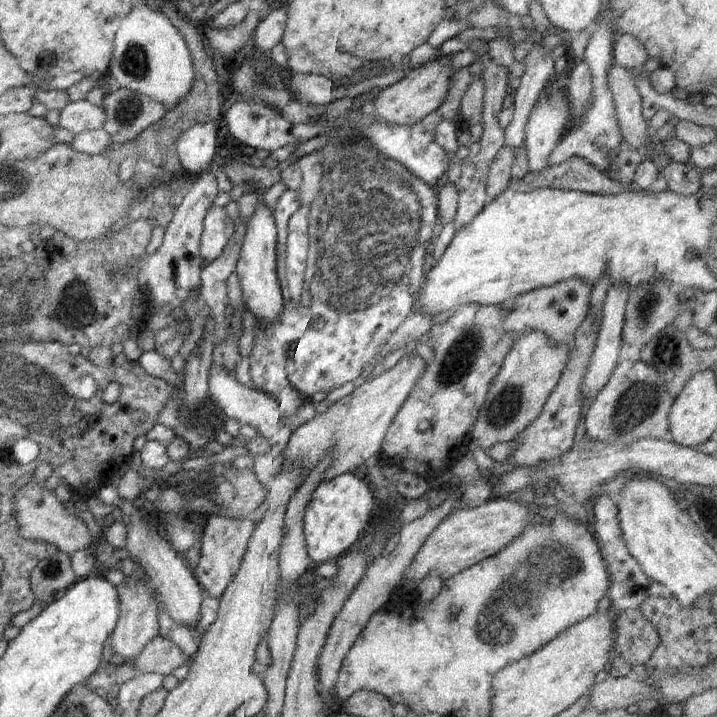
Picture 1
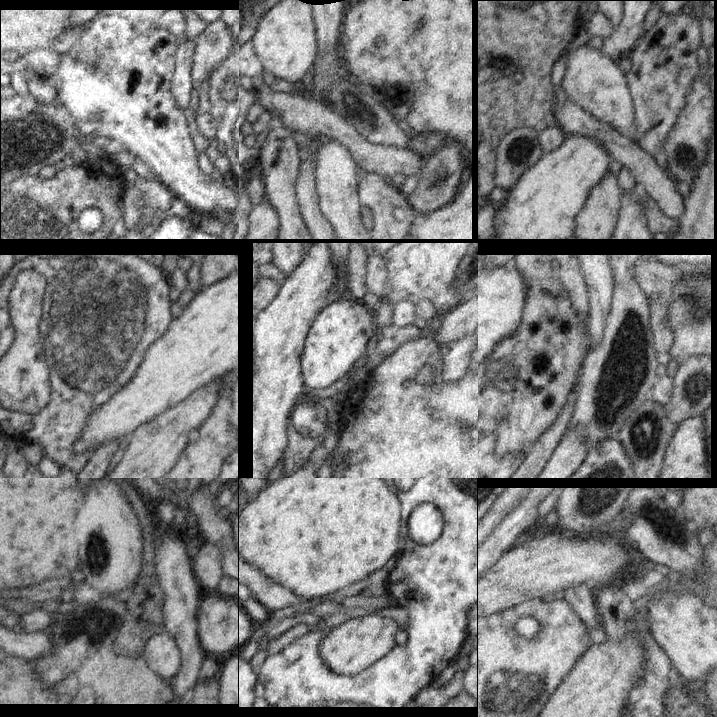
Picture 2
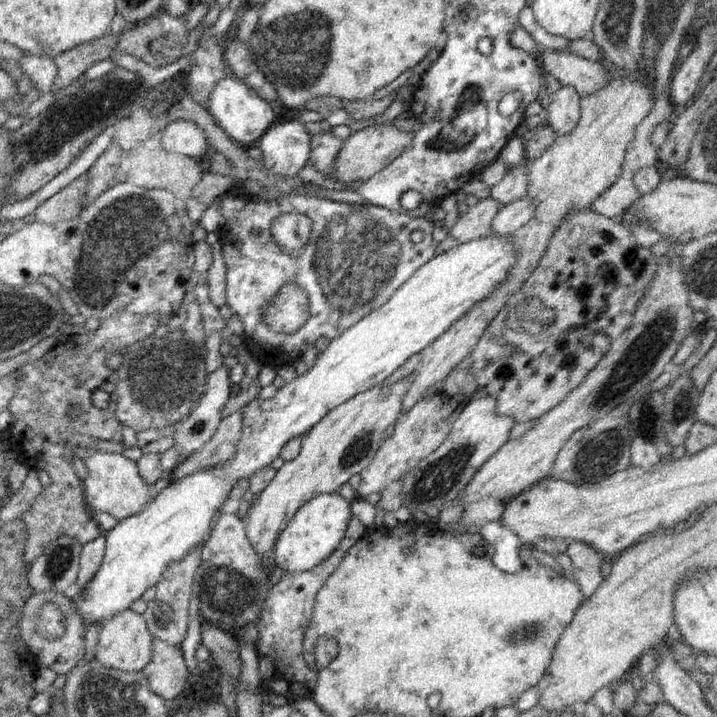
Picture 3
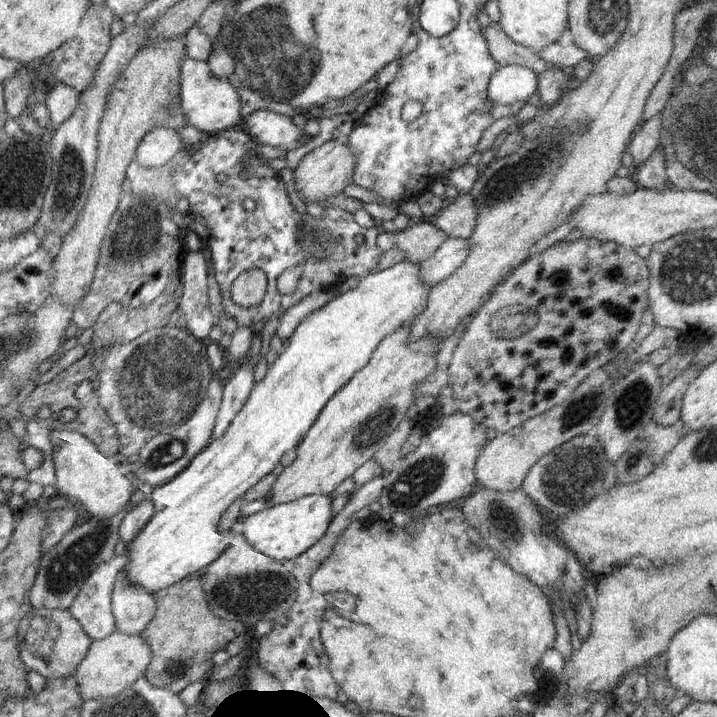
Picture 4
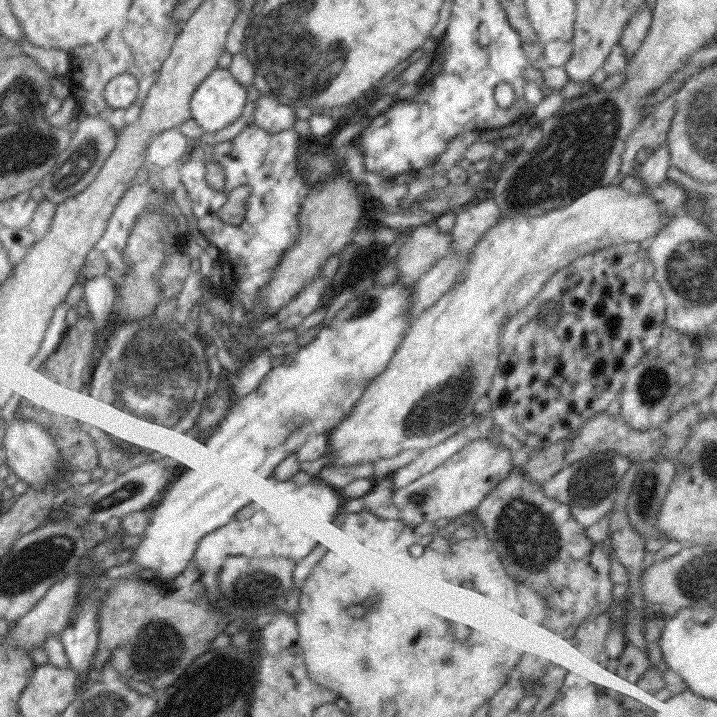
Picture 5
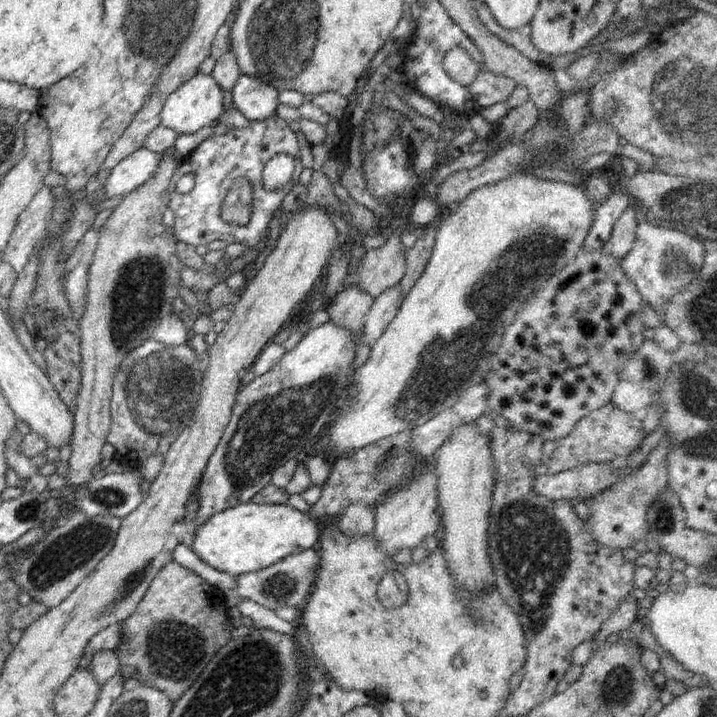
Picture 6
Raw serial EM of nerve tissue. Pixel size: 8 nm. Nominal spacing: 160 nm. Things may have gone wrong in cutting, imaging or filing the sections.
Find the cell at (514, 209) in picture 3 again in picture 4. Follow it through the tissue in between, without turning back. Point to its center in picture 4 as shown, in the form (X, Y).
(449, 259)

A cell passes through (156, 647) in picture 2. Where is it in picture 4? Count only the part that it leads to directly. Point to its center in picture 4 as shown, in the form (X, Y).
(159, 148)

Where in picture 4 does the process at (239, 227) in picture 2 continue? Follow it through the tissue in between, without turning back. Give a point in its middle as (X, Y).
(457, 220)

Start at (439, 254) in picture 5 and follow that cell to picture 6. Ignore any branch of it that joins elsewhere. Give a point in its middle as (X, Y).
(379, 270)

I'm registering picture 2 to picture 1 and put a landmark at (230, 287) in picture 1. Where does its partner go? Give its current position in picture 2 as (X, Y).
(211, 96)

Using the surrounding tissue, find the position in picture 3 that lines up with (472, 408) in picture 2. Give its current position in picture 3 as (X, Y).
(457, 596)

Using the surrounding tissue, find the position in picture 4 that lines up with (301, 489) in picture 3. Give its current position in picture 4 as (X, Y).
(297, 489)

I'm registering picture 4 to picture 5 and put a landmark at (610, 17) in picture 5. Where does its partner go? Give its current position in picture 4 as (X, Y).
(582, 11)

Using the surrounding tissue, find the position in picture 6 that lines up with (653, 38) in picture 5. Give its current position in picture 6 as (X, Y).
(634, 8)

